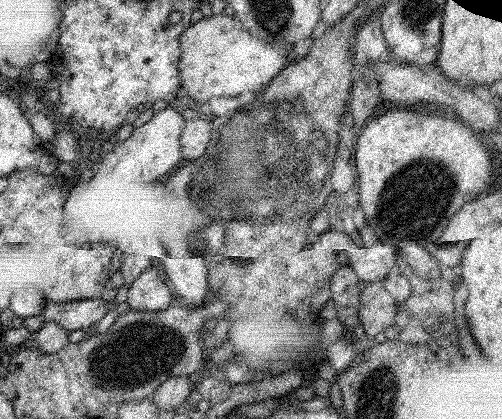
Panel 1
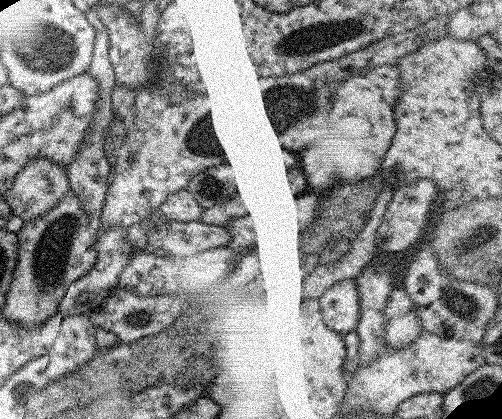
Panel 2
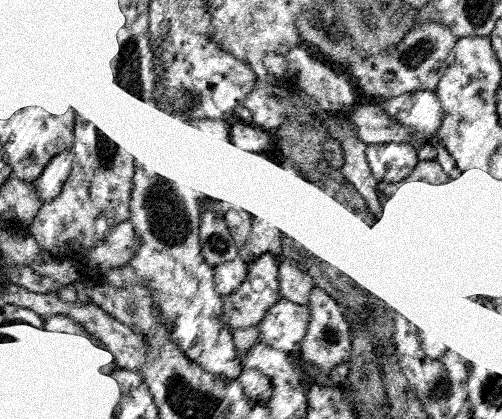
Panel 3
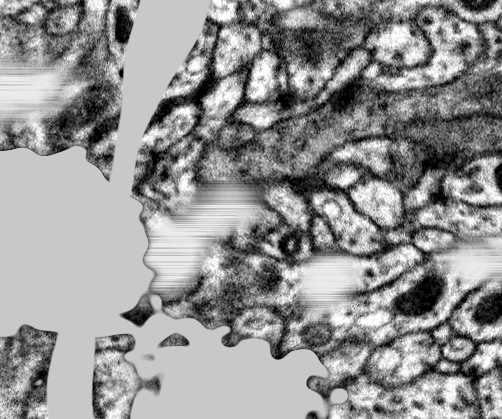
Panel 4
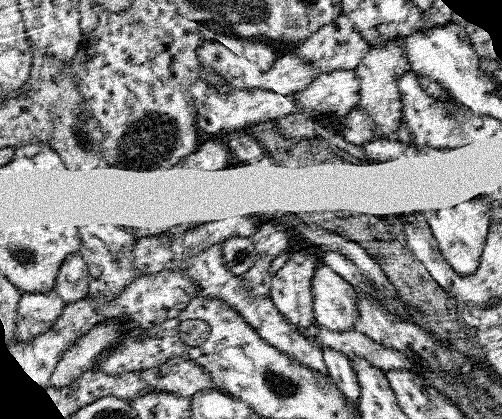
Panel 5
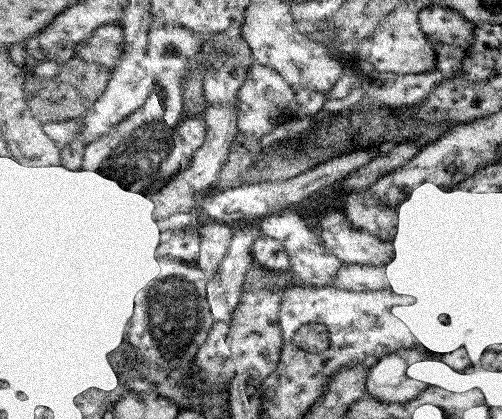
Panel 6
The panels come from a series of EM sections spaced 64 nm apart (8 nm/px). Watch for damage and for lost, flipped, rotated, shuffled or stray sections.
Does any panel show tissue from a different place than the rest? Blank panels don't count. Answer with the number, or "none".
1

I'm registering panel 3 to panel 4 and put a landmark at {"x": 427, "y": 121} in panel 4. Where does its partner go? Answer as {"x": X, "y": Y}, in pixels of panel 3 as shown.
{"x": 372, "y": 365}

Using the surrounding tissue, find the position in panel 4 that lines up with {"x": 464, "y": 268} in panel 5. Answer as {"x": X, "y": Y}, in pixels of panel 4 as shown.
{"x": 421, "y": 59}

